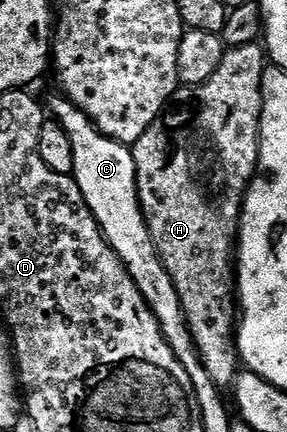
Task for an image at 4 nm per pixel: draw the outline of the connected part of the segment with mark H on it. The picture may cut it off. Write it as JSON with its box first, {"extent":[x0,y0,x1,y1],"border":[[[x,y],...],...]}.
{"extent":[131,42,266,388],"border":[[[251,42],[245,46],[225,49],[222,64],[218,64],[218,72],[210,76],[201,86],[177,89],[171,102],[164,108],[164,113],[142,132],[138,141],[131,143],[136,183],[138,184],[138,200],[140,211],[148,221],[152,243],[166,272],[172,277],[174,288],[178,290],[180,303],[184,306],[184,315],[192,333],[192,339],[200,359],[204,362],[206,372],[210,372],[210,380],[214,380],[221,388],[231,387],[238,373],[238,355],[236,352],[236,332],[238,329],[238,291],[236,288],[236,267],[238,258],[238,235],[240,233],[240,213],[244,211],[244,198],[248,194],[248,185],[256,176],[256,167],[260,164],[260,113],[262,112],[262,96],[260,95],[260,78],[266,65],[266,50],[263,45]]]}

